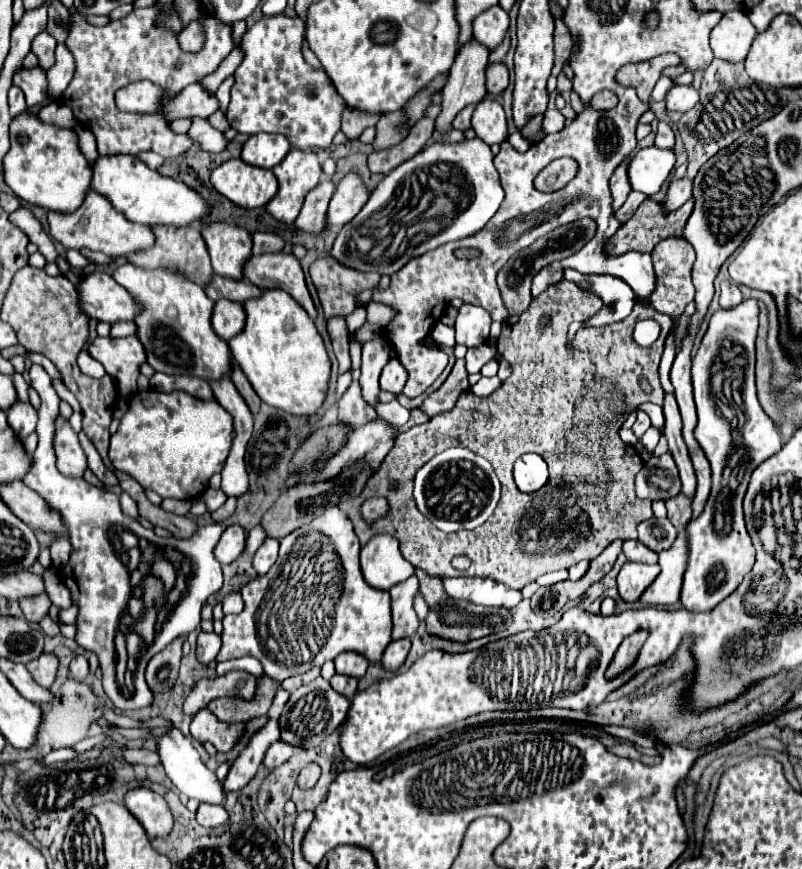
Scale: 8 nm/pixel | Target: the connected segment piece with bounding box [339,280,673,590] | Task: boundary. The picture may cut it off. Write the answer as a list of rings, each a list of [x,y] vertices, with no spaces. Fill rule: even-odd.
[[[561,280],[553,286],[549,286],[543,294],[531,300],[529,308],[519,314],[519,316],[509,316],[503,322],[503,332],[497,340],[497,350],[499,354],[509,360],[513,366],[511,378],[507,378],[491,396],[479,398],[473,392],[463,392],[455,404],[453,410],[441,412],[427,422],[413,426],[407,432],[401,432],[395,440],[395,446],[391,452],[385,456],[381,462],[379,470],[369,478],[365,490],[351,500],[339,502],[339,508],[349,516],[353,522],[355,534],[365,546],[373,536],[379,534],[391,534],[399,540],[403,556],[413,564],[421,566],[427,574],[439,576],[439,578],[451,578],[459,576],[461,572],[451,566],[453,556],[457,554],[467,554],[471,558],[471,568],[465,570],[463,574],[467,576],[483,576],[491,578],[495,582],[501,582],[509,588],[521,590],[529,582],[533,582],[537,576],[551,572],[551,570],[567,570],[573,564],[581,560],[593,560],[597,558],[611,542],[615,540],[627,540],[627,538],[637,538],[637,524],[651,518],[651,502],[641,502],[635,496],[633,490],[633,478],[637,470],[641,470],[643,460],[641,456],[631,448],[625,446],[619,438],[619,428],[625,420],[625,414],[629,410],[637,410],[639,404],[643,402],[653,402],[653,404],[663,404],[663,388],[659,384],[659,374],[657,366],[663,356],[665,348],[665,338],[669,336],[673,328],[673,320],[657,310],[653,306],[639,302],[633,312],[617,322],[617,324],[607,324],[599,328],[581,328],[577,330],[577,338],[571,342],[567,340],[567,330],[573,320],[589,320],[593,314],[601,310],[603,302],[601,298],[593,294],[585,294],[577,284],[569,280]],[[549,318],[547,326],[541,326],[541,320]],[[643,318],[653,318],[661,324],[661,334],[657,342],[649,348],[639,346],[633,340],[633,328],[637,320]],[[639,376],[645,376],[649,384],[653,386],[651,394],[645,394],[639,388]],[[451,446],[461,446],[469,448],[475,454],[487,458],[495,474],[503,486],[501,490],[501,500],[493,512],[493,516],[479,528],[475,530],[459,530],[455,534],[443,534],[437,530],[425,516],[419,514],[413,498],[413,478],[425,462],[429,462],[433,456],[439,452],[451,448]],[[527,452],[537,452],[543,456],[543,460],[549,464],[549,482],[539,488],[537,492],[521,492],[513,480],[513,464],[519,456]],[[397,484],[397,490],[391,486]],[[371,496],[383,496],[389,502],[389,512],[375,520],[373,524],[367,524],[367,520],[361,516],[359,508],[361,504],[371,498]]]

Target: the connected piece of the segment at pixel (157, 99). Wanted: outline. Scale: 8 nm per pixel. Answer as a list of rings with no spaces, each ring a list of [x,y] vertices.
[[[139,80],[139,82],[133,82],[125,88],[119,88],[117,94],[115,94],[115,104],[123,112],[161,114],[167,122],[173,122],[177,118],[207,118],[209,114],[213,114],[217,110],[217,98],[207,94],[201,88],[201,84],[189,84],[187,88],[183,88],[175,96],[171,96],[171,94],[167,94],[167,90],[163,90],[161,86],[157,86],[149,80]]]

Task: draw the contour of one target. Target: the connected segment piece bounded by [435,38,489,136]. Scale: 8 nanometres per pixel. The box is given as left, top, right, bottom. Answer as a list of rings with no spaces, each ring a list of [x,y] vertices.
[[[471,38],[467,44],[461,46],[461,50],[457,52],[457,58],[449,70],[449,78],[447,84],[443,88],[443,102],[441,102],[441,112],[435,120],[435,130],[441,132],[443,136],[447,136],[453,130],[453,118],[457,116],[459,110],[463,110],[469,104],[479,102],[487,90],[485,90],[485,66],[487,66],[487,58],[489,58],[489,50],[485,50],[485,46],[481,42],[477,42],[475,38]]]

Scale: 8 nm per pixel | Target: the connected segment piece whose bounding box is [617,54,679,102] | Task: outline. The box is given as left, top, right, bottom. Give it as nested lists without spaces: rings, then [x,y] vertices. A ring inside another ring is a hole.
[[[665,54],[665,56],[657,56],[649,62],[641,62],[641,64],[627,64],[617,72],[617,80],[623,86],[633,86],[639,94],[639,98],[643,102],[651,100],[651,90],[655,86],[655,82],[661,76],[661,70],[667,66],[675,66],[679,64],[679,58],[673,54]]]

